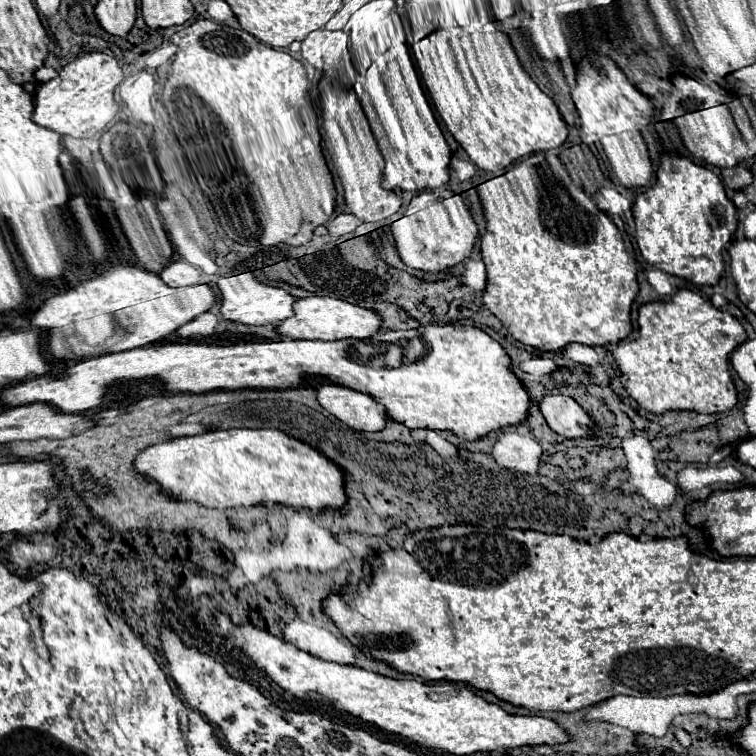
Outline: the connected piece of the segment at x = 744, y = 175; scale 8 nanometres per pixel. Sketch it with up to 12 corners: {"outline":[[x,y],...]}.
{"outline":[[743,165],[725,167],[723,183],[729,189],[743,189],[751,173]]}

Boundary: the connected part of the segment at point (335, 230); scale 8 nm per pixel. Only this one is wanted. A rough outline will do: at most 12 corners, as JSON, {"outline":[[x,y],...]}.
{"outline":[[349,213],[335,215],[325,223],[333,237],[353,233],[361,219]]}

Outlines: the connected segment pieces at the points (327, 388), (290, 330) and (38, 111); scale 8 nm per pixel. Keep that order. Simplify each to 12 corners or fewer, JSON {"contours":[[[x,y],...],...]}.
{"contours":[[[319,381],[317,401],[357,431],[379,431],[385,413],[369,395]],[[297,299],[277,329],[291,339],[369,339],[373,309],[333,299]],[[93,51],[35,91],[33,121],[93,137],[115,117],[123,71]]]}

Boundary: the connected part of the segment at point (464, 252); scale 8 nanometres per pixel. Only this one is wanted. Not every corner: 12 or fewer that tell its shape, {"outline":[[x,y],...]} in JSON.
{"outline":[[425,190],[391,223],[405,265],[467,259],[477,225],[461,195]]}

